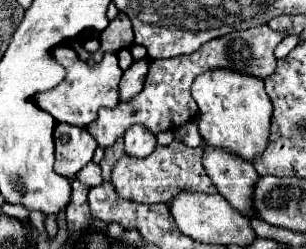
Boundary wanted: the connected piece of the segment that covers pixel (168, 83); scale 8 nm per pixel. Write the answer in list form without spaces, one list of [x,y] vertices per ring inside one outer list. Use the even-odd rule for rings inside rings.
[[[257,26],[257,28],[249,28],[243,32],[233,32],[233,34],[225,34],[221,38],[209,40],[201,46],[201,50],[195,50],[193,54],[187,54],[181,58],[153,60],[149,74],[145,78],[143,90],[137,96],[133,96],[129,102],[119,102],[115,108],[101,108],[97,122],[91,122],[87,130],[97,140],[99,146],[107,148],[117,138],[121,138],[125,130],[133,124],[145,126],[155,136],[169,128],[179,128],[185,122],[193,120],[199,112],[191,96],[191,84],[199,74],[209,70],[233,70],[239,74],[249,74],[265,80],[277,68],[277,58],[273,50],[281,40],[283,40],[281,32],[275,32],[269,26]]]

